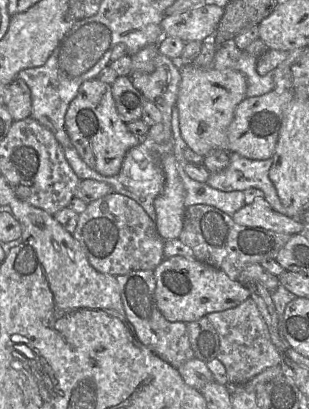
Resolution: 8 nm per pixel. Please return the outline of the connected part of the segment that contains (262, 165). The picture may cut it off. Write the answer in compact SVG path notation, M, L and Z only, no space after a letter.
M229 152L229 164L223 170L210 173L206 184L223 192L245 191L257 188L263 191L265 200L273 210L286 215L275 186L269 178L272 159L251 160L236 152Z

